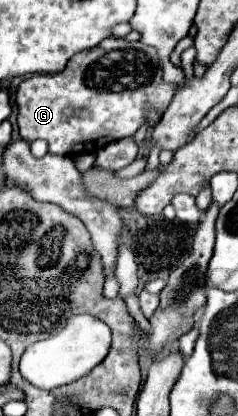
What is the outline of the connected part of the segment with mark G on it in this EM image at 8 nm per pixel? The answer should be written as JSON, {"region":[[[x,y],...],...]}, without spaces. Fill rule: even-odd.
{"region":[[[108,37],[100,45],[76,53],[62,73],[24,79],[16,91],[16,121],[24,141],[44,139],[50,145],[50,153],[94,153],[112,141],[134,135],[144,123],[142,105],[146,101],[156,101],[156,109],[164,111],[172,97],[174,87],[162,81],[158,55],[152,47],[140,45],[140,41]],[[112,85],[140,87],[114,91]]]}

